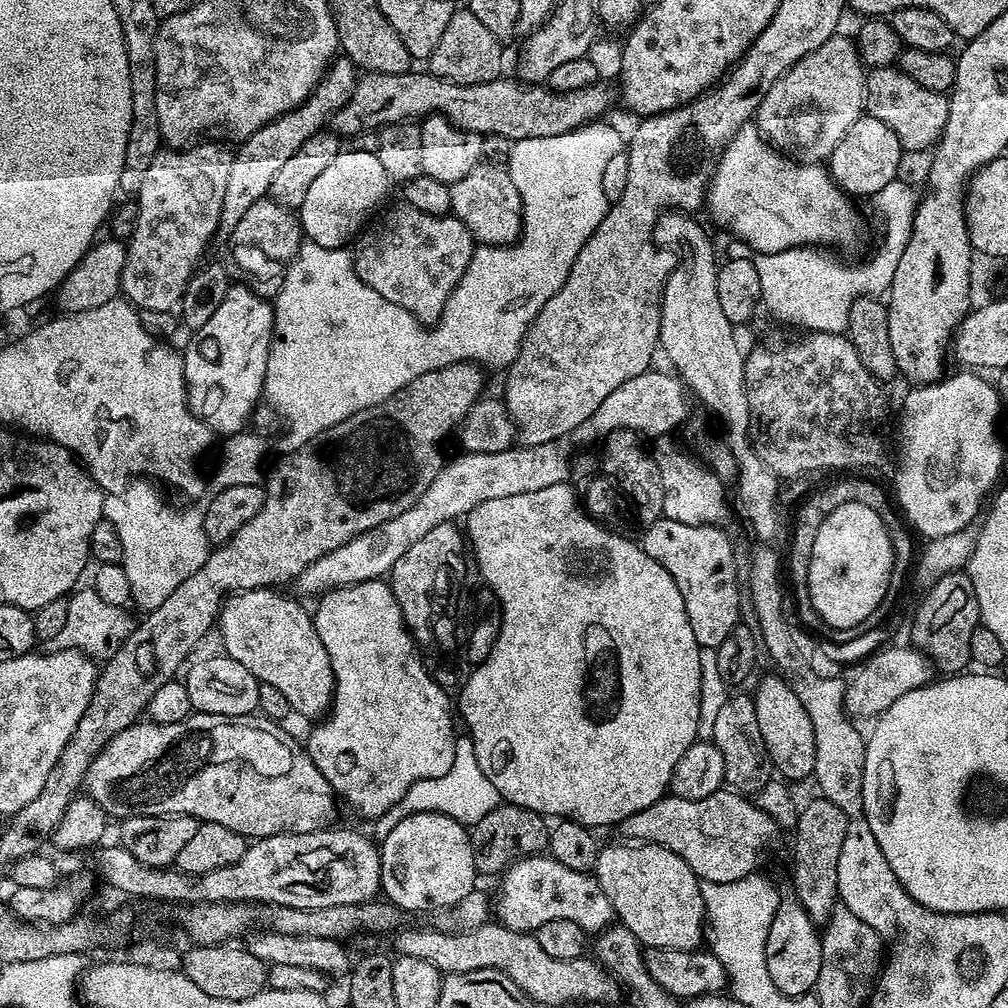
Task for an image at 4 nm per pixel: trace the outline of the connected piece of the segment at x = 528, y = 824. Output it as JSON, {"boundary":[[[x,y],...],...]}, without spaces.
{"boundary":[[[501,802],[496,809],[486,814],[484,818],[471,825],[470,839],[474,866],[481,877],[496,876],[507,872],[510,865],[517,860],[525,860],[527,856],[539,856],[549,851],[550,824],[537,812],[519,808],[517,804]]]}

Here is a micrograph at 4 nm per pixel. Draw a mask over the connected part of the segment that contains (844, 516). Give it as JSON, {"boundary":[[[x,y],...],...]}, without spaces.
{"boundary":[[[846,502],[838,506],[838,510],[831,512],[822,526],[818,526],[818,534],[814,538],[814,550],[808,567],[808,589],[814,610],[822,618],[826,618],[830,626],[859,629],[860,623],[877,612],[881,607],[880,603],[885,603],[890,581],[892,543],[882,518],[878,518],[878,514],[870,510],[870,506],[862,506],[862,502]]]}

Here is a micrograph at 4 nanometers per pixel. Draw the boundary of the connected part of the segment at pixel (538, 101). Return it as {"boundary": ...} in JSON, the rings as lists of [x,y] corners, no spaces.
{"boundary":[[[409,71],[402,76],[391,76],[381,72],[361,75],[357,79],[356,89],[352,91],[350,98],[336,111],[335,116],[331,117],[331,127],[341,137],[347,138],[347,136],[358,135],[363,128],[379,130],[385,124],[397,124],[399,120],[415,121],[417,118],[435,114],[445,116],[451,124],[465,128],[468,132],[481,134],[493,132],[502,134],[502,138],[515,142],[522,138],[550,138],[572,132],[586,123],[599,121],[603,117],[600,115],[611,106],[612,96],[614,100],[613,89],[611,92],[604,82],[597,82],[574,92],[554,92],[547,86],[529,86],[516,78],[513,80],[497,78],[481,84],[455,84],[449,80],[443,80],[441,76],[433,76],[427,71],[416,71]]]}

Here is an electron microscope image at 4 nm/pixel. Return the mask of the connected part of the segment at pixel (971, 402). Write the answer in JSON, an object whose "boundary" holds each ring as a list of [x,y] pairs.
{"boundary":[[[960,370],[957,376],[945,375],[934,384],[909,387],[900,408],[900,465],[896,468],[894,500],[903,519],[928,540],[965,531],[979,510],[981,513],[986,497],[997,487],[996,479],[1004,468],[1004,444],[996,429],[1002,411],[1000,395],[980,376],[983,375]]]}

